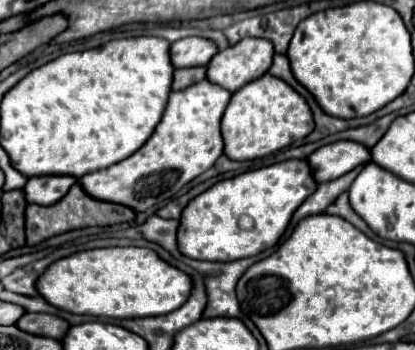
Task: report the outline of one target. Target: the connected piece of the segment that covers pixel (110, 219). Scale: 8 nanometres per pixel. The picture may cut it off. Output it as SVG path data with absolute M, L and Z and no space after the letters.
M73 184L73 188L53 206L39 206L39 204L27 204L25 208L25 234L27 234L27 244L35 246L51 236L77 230L77 228L87 228L87 226L113 226L121 222L131 222L135 218L133 210L119 206L119 204L109 204L109 202L99 202L87 196L79 184Z

